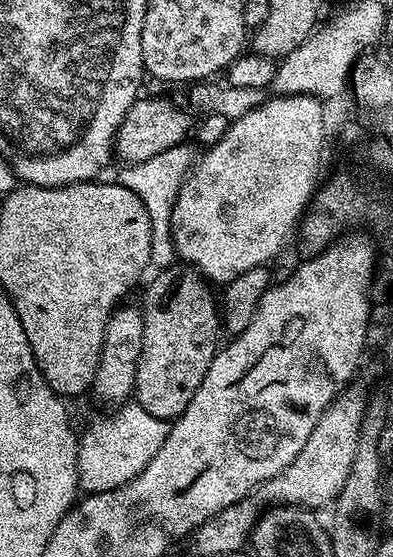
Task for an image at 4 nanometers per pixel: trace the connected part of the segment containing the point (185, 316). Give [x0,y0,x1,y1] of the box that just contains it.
[134,266,221,421]

